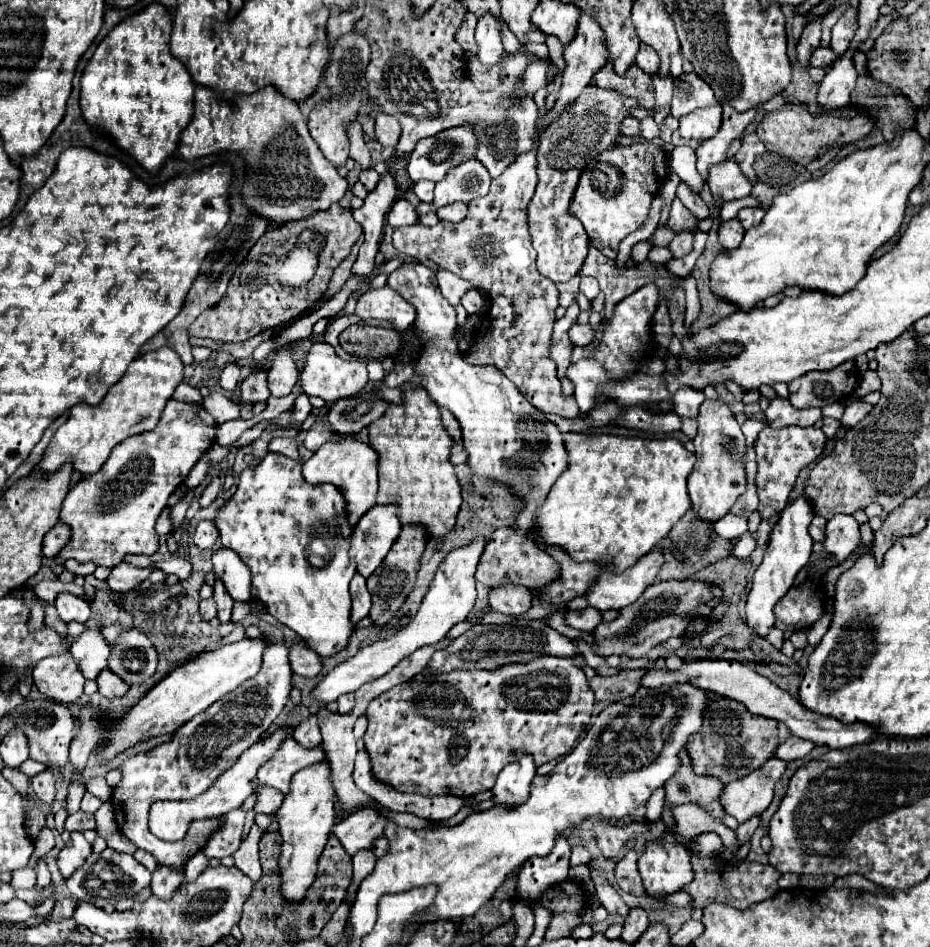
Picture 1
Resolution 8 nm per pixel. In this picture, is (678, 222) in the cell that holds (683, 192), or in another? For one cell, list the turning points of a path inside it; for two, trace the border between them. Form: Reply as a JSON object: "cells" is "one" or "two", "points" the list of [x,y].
{"cells":"two","points":[[676,198],[679,198],[683,205],[688,207],[689,211],[696,214],[701,220]]}

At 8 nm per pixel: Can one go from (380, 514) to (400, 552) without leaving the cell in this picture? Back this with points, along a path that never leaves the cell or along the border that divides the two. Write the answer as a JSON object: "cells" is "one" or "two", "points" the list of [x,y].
{"cells":"two","points":[[366,578],[370,577],[373,571],[376,571],[385,560],[389,549],[391,549],[397,537],[401,534],[402,524]]}

